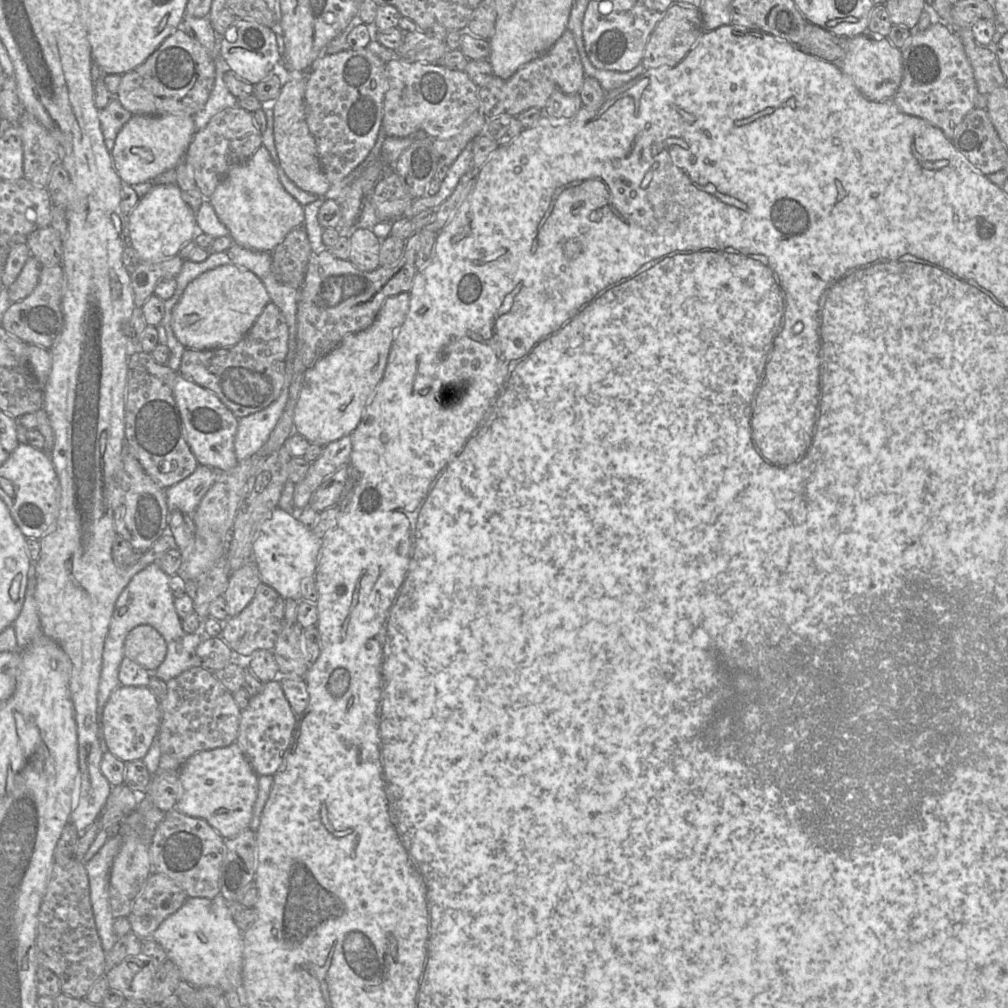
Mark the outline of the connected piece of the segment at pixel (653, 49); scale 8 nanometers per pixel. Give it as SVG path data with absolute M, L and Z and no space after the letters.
M675 1L667 9L651 33L641 63L646 70L674 67L688 54L703 32L700 9Z

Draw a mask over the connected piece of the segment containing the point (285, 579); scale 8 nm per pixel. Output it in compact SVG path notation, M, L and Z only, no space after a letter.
M276 507L271 516L262 523L253 542L253 559L258 566L261 582L271 586L285 600L300 601L302 581L315 576L321 540L296 517Z

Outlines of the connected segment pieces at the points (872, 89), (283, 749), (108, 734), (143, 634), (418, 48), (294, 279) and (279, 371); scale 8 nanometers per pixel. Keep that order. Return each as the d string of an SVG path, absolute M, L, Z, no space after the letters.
M865 31L847 39L845 56L836 64L849 76L860 93L871 101L892 100L902 80L900 49L894 47L887 37Z
M280 680L263 683L262 690L250 697L249 704L241 710L236 743L258 776L274 776L287 752L296 724L296 714L286 699Z
M147 686L117 687L103 710L102 723L108 752L124 763L142 760L159 731L161 716L160 701Z
M139 625L126 637L124 656L150 672L155 672L165 659L166 653L165 639L150 625Z
M417 29L405 34L402 44L395 51L400 59L408 62L436 63L449 48L445 41L431 38Z
M304 225L292 229L271 252L275 279L292 288L302 287L311 253Z
M270 301L237 344L207 350L185 348L179 367L180 374L214 393L238 419L253 414L269 406L282 391L288 334L283 314Z

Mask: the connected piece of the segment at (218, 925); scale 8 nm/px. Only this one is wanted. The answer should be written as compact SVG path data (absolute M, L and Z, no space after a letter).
M219 893L213 899L188 898L172 915L168 916L151 937L167 953L167 959L174 962L181 972L182 980L194 987L212 986L223 992L243 988L243 932L237 927L227 906L227 900Z

